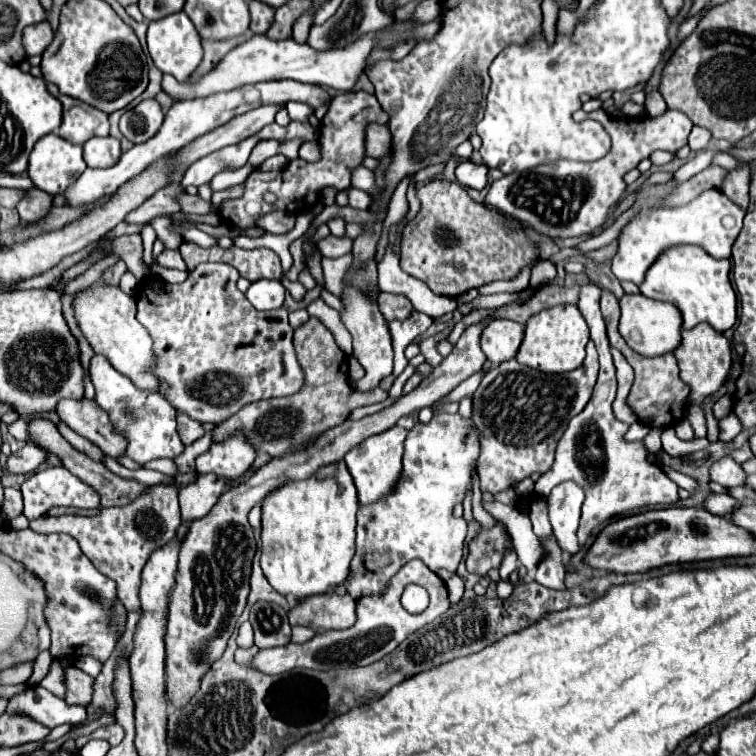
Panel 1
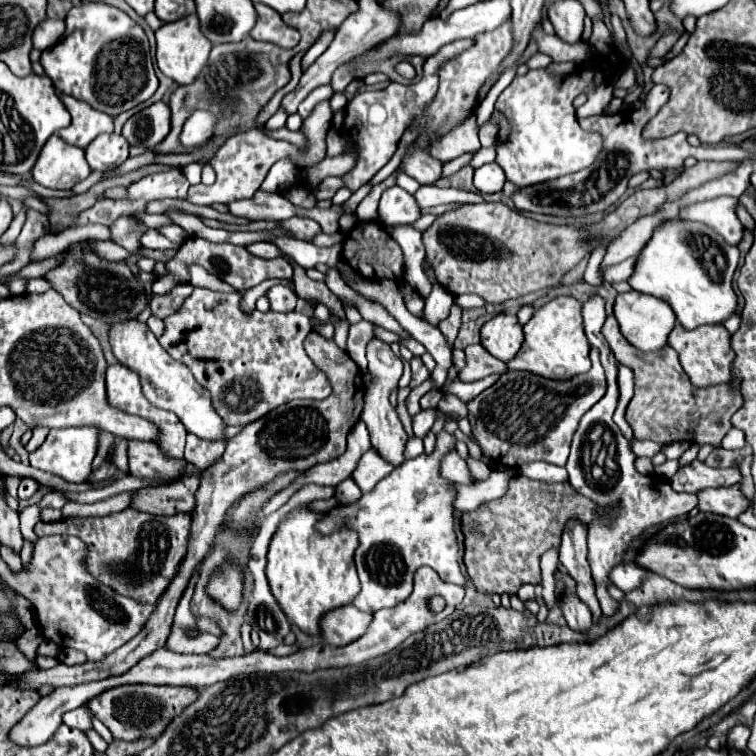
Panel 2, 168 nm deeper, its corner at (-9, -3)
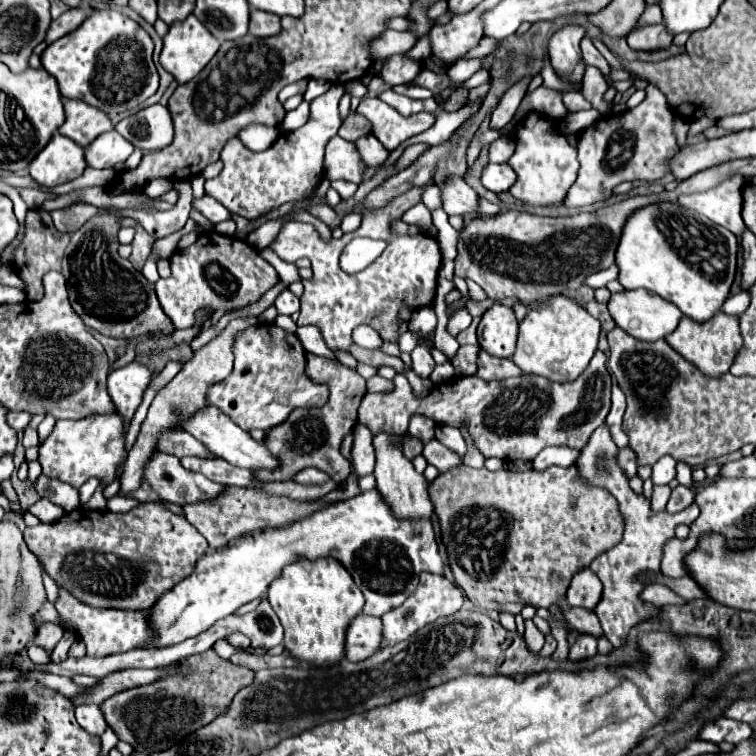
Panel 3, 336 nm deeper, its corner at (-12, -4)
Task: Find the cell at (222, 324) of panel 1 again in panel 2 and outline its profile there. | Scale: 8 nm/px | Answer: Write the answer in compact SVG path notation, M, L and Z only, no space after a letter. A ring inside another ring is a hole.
M195 288L195 292L185 300L185 304L175 314L165 318L165 334L159 338L165 352L173 360L179 360L181 364L189 366L195 380L211 392L213 406L223 418L223 422L227 426L245 426L265 416L269 410L287 404L295 398L327 398L331 394L329 378L307 358L303 350L303 340L313 330L309 318L299 312L263 314L255 310L253 314L243 314L239 310L239 302L241 294L225 294L211 292L207 288Z

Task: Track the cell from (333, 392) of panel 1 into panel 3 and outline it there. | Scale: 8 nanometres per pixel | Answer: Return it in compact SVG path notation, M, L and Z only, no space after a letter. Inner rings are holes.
M308 353L306 359L308 359L308 363L306 363L308 377L312 377L316 383L328 383L330 399L322 407L312 407L312 409L298 407L288 415L286 421L282 421L280 425L274 425L270 431L266 431L264 445L278 459L278 467L272 471L254 469L252 475L256 479L256 483L266 485L272 481L288 481L306 467L318 467L318 469L326 471L336 483L344 481L350 475L350 461L340 453L340 447L342 447L342 441L348 435L348 431L352 431L352 427L356 425L358 407L366 393L366 381L354 369L342 365L340 361L320 357L314 353Z

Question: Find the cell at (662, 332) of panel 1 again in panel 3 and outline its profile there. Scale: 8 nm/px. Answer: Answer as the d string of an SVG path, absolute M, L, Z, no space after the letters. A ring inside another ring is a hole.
M648 289L614 293L608 301L608 309L610 309L610 315L616 321L616 325L640 341L658 341L658 339L668 337L676 329L683 316L673 303L662 299L660 295L656 295Z

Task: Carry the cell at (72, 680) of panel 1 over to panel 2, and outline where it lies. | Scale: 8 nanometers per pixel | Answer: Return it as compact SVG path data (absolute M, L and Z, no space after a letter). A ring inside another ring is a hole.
M125 684L117 686L113 690L105 690L103 694L95 696L93 702L89 702L89 710L95 718L99 718L117 740L133 742L141 738L159 738L165 732L165 726L185 706L191 706L197 700L199 690L197 688L183 688L183 686L151 686L151 684Z

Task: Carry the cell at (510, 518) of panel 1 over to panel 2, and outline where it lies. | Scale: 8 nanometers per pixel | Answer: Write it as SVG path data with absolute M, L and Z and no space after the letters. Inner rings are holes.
M627 562L613 568L611 582L623 592L629 592L629 590L637 590L637 586L641 586L645 576L647 576L647 570L643 566L639 566L637 562Z

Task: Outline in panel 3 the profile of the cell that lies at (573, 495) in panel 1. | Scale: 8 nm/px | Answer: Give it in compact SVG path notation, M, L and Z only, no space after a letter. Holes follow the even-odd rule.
M582 567L568 587L568 603L576 607L596 609L596 605L602 599L602 583L596 577L596 573L590 571L590 567Z

